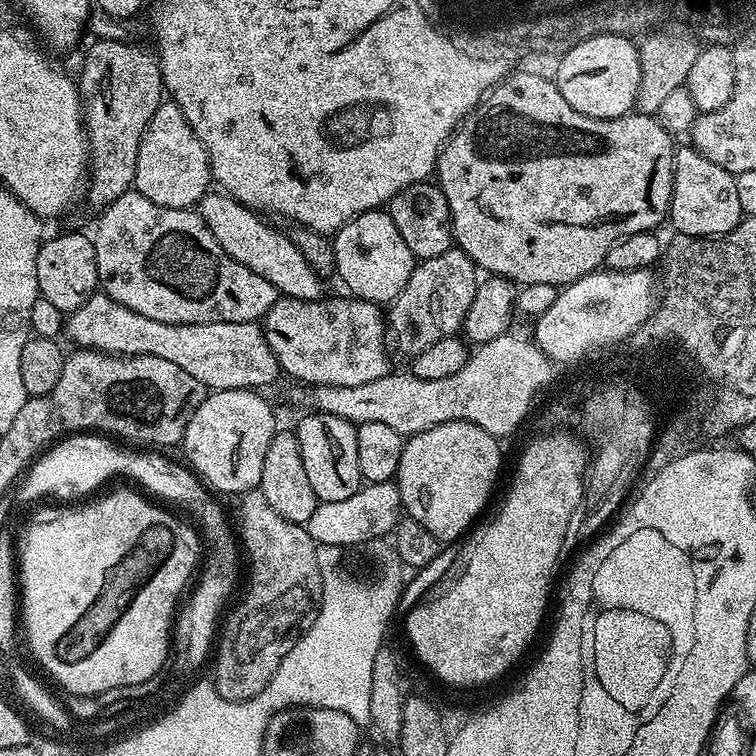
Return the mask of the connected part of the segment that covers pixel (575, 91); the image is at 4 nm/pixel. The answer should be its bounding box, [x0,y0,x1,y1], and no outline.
[554,34,640,120]

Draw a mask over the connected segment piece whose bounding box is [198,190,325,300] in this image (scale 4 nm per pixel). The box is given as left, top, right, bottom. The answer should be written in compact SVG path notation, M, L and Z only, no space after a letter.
M220 190L205 192L198 211L214 234L218 246L222 246L222 250L226 250L226 254L230 254L234 262L242 262L242 266L254 270L254 274L262 274L262 278L274 285L281 297L319 300L325 295L324 288L320 285L323 284L322 278L308 265L302 250L298 250L287 231L275 232L270 225L260 221L263 219L253 209Z

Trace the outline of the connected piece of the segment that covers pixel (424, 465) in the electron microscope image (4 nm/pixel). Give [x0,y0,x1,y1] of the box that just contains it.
[394,420,500,541]

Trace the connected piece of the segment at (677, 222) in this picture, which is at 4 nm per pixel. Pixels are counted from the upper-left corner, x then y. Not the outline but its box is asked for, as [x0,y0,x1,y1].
[670,147,742,236]

